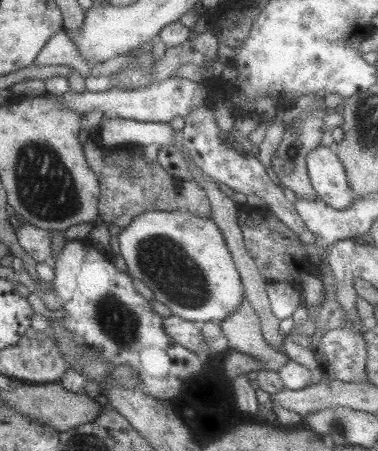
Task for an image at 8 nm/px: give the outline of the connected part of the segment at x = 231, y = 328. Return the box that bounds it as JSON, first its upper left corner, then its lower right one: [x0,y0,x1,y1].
[216,297,290,371]

